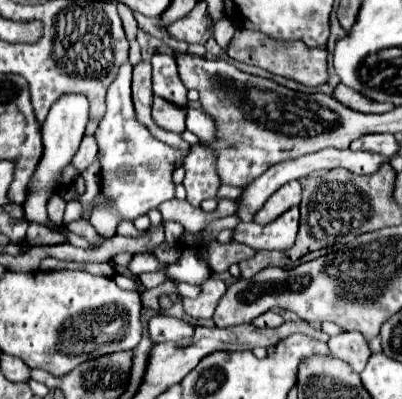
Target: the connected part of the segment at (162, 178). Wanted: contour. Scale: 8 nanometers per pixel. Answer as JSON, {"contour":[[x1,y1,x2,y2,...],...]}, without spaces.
{"contour":[[126,61,108,89,108,109,94,133,100,147,100,187,106,203,94,207,90,223,106,239,114,235,120,221,134,221,160,203,174,199,172,171,178,169,186,157,186,153,152,137,150,129,136,119,130,79,132,65]]}

